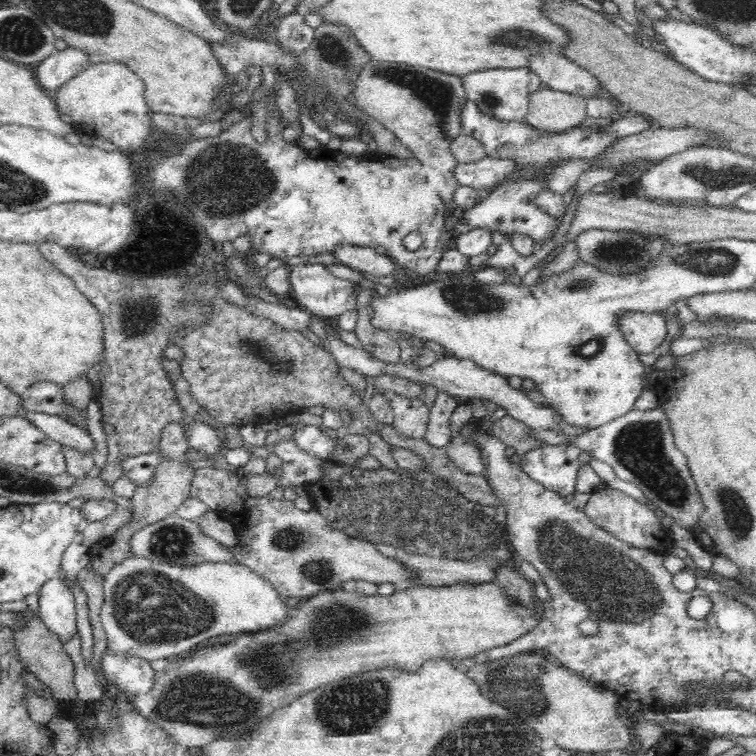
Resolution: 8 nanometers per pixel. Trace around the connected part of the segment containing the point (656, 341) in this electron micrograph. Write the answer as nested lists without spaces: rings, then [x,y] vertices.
[[[663,314],[624,315],[621,318],[621,330],[628,345],[638,354],[652,354],[668,338],[667,319]]]

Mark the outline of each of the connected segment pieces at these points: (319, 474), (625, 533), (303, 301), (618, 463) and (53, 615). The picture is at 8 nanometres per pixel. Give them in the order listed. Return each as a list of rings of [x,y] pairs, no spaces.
[[[292,438],[286,442],[276,442],[267,449],[282,460],[279,486],[306,486],[326,476],[324,464],[328,458],[318,457],[304,451]]]
[[[604,486],[591,494],[590,500],[585,508],[585,513],[594,524],[606,530],[621,540],[631,544],[634,548],[651,551],[658,555],[668,556],[674,547],[674,540],[670,530],[664,528],[658,514],[640,500],[628,496],[624,492],[612,487]]]
[[[300,264],[289,268],[291,300],[296,307],[301,307],[317,318],[335,317],[357,309],[357,284],[334,276],[324,264]]]
[[[659,406],[654,410],[632,410],[612,422],[597,426],[582,436],[572,438],[571,442],[581,451],[590,452],[593,458],[606,462],[618,478],[636,484],[655,506],[672,517],[680,526],[693,531],[698,526],[697,522],[703,511],[703,504],[697,491],[696,481],[690,471],[690,465],[688,465],[688,459],[675,445],[674,431],[670,422],[665,408]]]
[[[58,576],[48,580],[39,592],[39,618],[66,644],[78,636],[77,606],[74,595]]]

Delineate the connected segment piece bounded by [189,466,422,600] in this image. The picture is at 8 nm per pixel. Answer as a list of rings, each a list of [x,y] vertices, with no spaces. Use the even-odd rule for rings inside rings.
[[[216,466],[198,468],[189,495],[202,499],[211,511],[232,521],[237,527],[232,558],[267,580],[284,600],[288,597],[303,600],[318,592],[338,589],[348,580],[392,584],[398,592],[422,585],[417,569],[383,556],[371,542],[332,527],[320,511],[300,510],[290,500],[271,499],[269,495],[250,496],[238,476],[229,470]]]

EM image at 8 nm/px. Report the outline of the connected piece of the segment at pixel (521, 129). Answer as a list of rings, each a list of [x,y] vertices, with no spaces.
[[[471,100],[461,102],[459,106],[459,117],[462,132],[473,136],[484,143],[488,157],[497,159],[508,159],[515,164],[515,172],[511,179],[495,188],[486,198],[478,202],[473,208],[465,209],[462,222],[467,222],[469,228],[482,227],[490,232],[501,232],[502,234],[525,234],[535,242],[552,239],[560,222],[548,211],[544,211],[538,203],[536,196],[550,190],[548,185],[548,172],[560,164],[570,163],[570,160],[583,160],[587,164],[594,164],[593,168],[612,169],[616,175],[624,174],[628,170],[638,170],[646,174],[650,168],[654,168],[659,160],[648,160],[642,157],[630,157],[611,168],[609,164],[601,164],[601,157],[606,156],[614,144],[618,144],[623,136],[608,134],[606,126],[580,126],[572,127],[565,131],[550,132],[541,131],[530,123],[522,121],[500,120],[498,117],[490,116],[480,110],[476,103]]]

